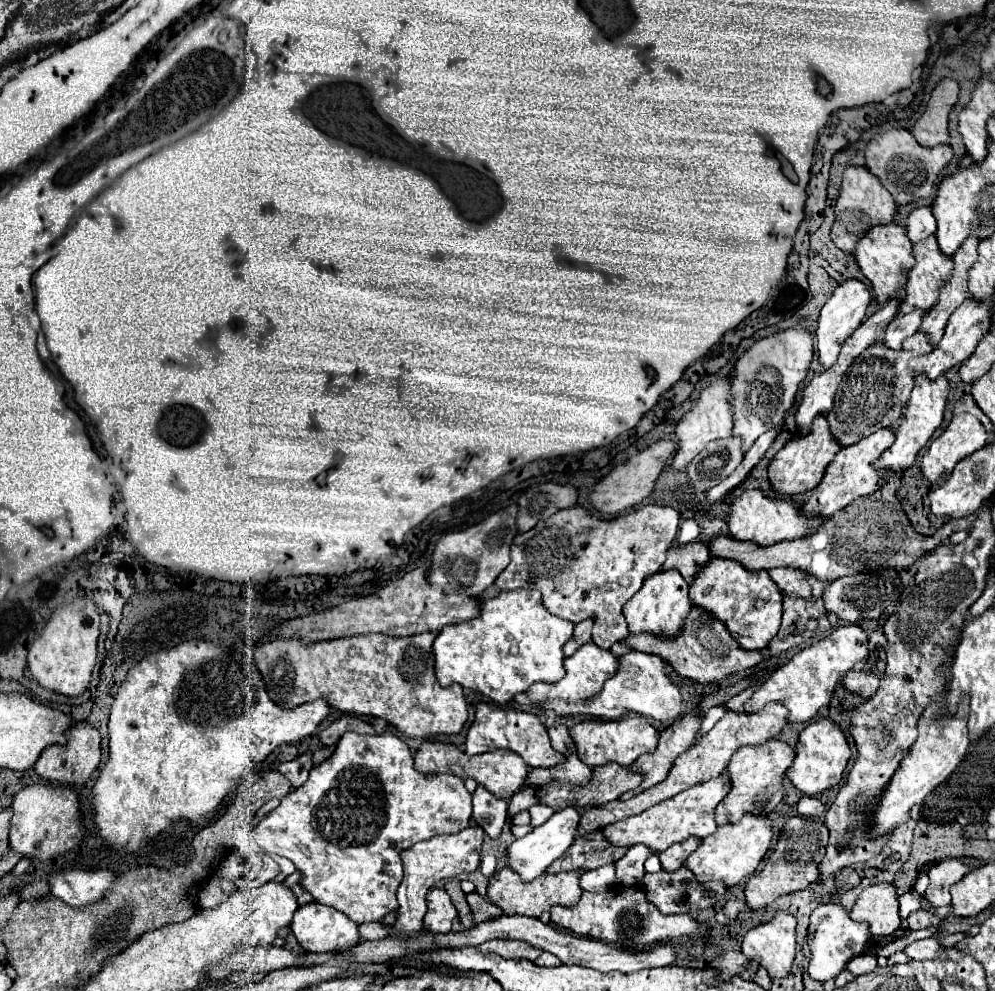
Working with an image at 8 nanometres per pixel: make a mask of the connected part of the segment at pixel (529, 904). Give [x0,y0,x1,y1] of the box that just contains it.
[486,867,584,917]

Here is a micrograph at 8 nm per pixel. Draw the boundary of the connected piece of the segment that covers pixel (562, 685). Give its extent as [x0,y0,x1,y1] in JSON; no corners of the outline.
[526,643,618,703]

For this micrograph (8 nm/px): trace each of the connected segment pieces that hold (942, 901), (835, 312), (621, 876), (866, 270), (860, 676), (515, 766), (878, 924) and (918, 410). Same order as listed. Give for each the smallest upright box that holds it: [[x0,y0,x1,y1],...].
[[924,859,970,907],[814,279,870,369],[616,847,650,887],[854,223,914,305],[844,671,880,699],[414,741,528,801],[850,883,900,935],[874,375,948,477]]

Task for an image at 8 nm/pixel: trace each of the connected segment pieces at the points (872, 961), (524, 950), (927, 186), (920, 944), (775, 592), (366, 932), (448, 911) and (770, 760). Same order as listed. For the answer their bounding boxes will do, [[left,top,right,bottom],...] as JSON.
[[848,955,876,975],[480,939,542,961],[866,129,952,205],[904,939,940,961],[690,559,782,651],[358,923,390,941],[424,889,456,933],[716,739,794,825]]

